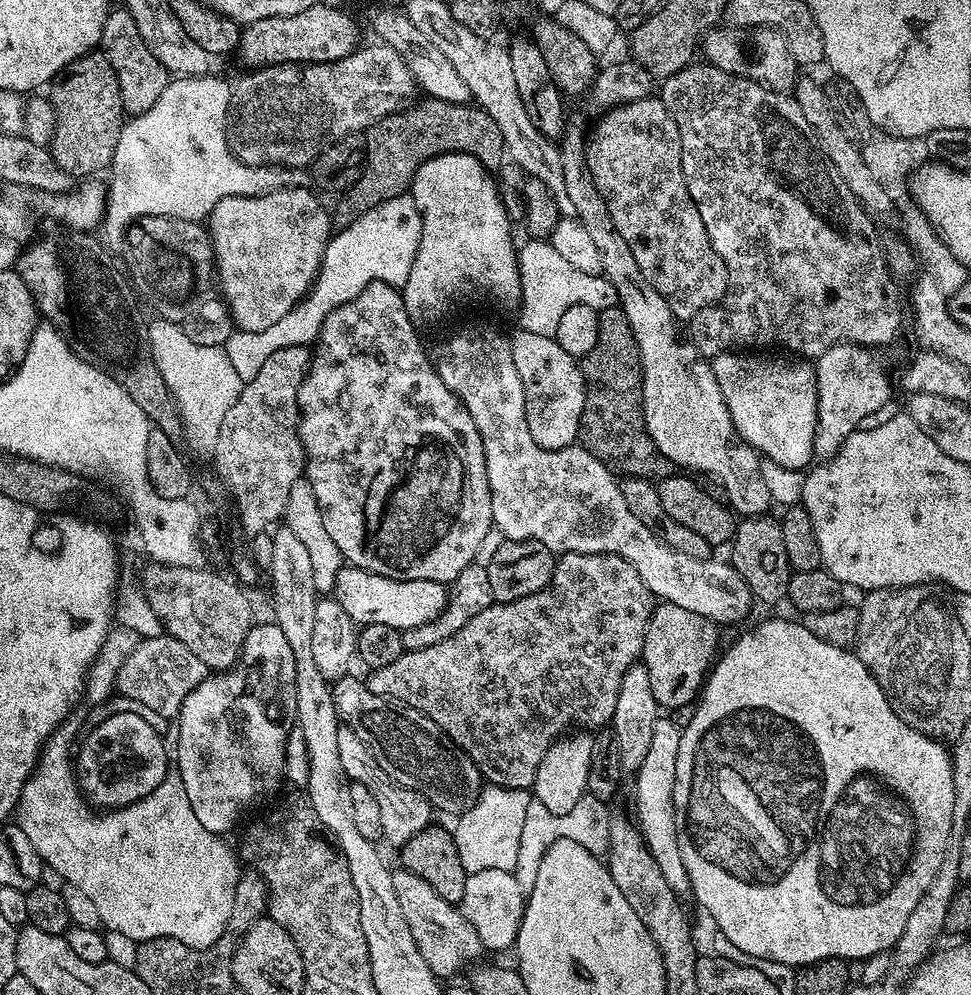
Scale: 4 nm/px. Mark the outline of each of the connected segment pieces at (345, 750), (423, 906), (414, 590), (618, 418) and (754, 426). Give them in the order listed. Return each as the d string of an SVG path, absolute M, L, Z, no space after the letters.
M341 726L338 730L338 758L342 761L342 770L348 776L349 781L353 784L366 786L370 794L374 794L377 800L380 812L382 814L382 830L384 831L383 839L389 840L393 846L405 844L418 830L427 828L434 820L434 809L427 800L418 799L413 788L403 788L400 784L395 784L378 766L378 758L370 754L370 750L360 741L358 734L347 726Z
M403 866L393 871L392 885L398 898L398 906L402 906L402 918L406 918L410 934L414 934L414 946L418 946L418 954L422 954L426 966L430 966L437 978L452 976L463 964L471 965L481 959L482 949L478 934L474 934L474 926L466 922L457 905L438 898L438 894L434 894L434 886L430 886L425 880L418 878L418 874L409 872Z
M351 566L340 569L340 580L342 588L344 584L345 597L343 596L343 599L352 600L350 611L353 621L356 622L380 620L384 624L393 624L395 628L401 630L422 626L438 618L438 614L442 614L444 604L448 600L445 585L438 582L395 580Z
M618 306L600 312L598 342L594 342L594 350L582 358L582 371L584 409L580 419L579 443L617 477L659 481L662 457L653 449L652 439L644 424L640 345L630 330L626 314Z
M733 350L710 360L712 373L722 390L722 398L730 410L736 433L761 457L787 468L807 469L814 460L812 447L816 433L816 407L820 402L815 367L804 358L789 358L784 354L760 355L764 354Z

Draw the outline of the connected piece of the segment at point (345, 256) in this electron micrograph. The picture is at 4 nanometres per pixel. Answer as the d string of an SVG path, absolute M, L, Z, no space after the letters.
M411 194L390 198L374 206L374 210L366 210L366 214L359 216L349 228L339 229L329 239L320 263L318 283L314 288L316 304L296 304L286 314L286 318L278 318L278 322L274 322L274 326L266 326L266 330L234 330L222 345L238 378L246 382L256 377L258 370L262 370L262 362L266 362L270 354L286 350L286 346L308 348L315 345L329 314L338 310L338 306L358 298L358 294L362 294L362 290L366 290L366 286L374 281L380 280L384 284L393 284L395 288L403 289L410 278L410 266L414 266L414 254L420 248L421 234L420 211L416 209Z

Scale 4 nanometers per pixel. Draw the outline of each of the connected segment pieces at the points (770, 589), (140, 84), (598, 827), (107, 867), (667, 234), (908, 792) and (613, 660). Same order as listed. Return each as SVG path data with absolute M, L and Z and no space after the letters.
M771 515L750 516L741 519L736 525L736 535L730 541L732 557L730 563L746 582L753 597L764 604L776 604L788 595L788 583L793 570L786 558L786 541L782 539L779 519Z
M127 10L109 11L99 47L116 71L125 113L139 114L150 110L150 106L154 106L154 102L162 98L162 90L166 90L170 73L162 66L162 62L158 62L158 58L154 58L154 54L138 34L138 26Z
M585 794L578 798L574 810L566 814L550 814L542 802L533 798L530 806L526 806L526 823L522 825L522 843L518 846L518 862L514 873L518 890L525 894L534 890L534 882L538 878L538 862L542 862L542 854L546 854L546 850L558 842L558 838L574 838L588 847L595 856L603 857L610 846L610 826L614 819L613 813L608 813L608 807L605 801Z
M80 706L73 707L64 722L45 740L36 768L28 775L20 795L19 826L45 863L40 883L57 890L63 889L65 884L72 884L82 890L90 902L94 902L101 925L107 929L103 941L108 960L114 965L133 969L138 947L136 942L153 940L159 936L191 948L214 946L214 942L218 942L218 938L229 931L228 924L233 923L235 888L242 877L237 853L233 849L232 853L219 835L206 830L198 822L190 806L186 787L176 770L168 771L164 781L145 800L128 804L125 808L105 811L96 817L97 813L78 787L74 760L70 755L73 751L72 739L81 735L80 727L83 724L83 710Z
M659 98L621 104L603 113L599 119L600 125L593 132L591 129L586 140L588 169L594 178L594 186L598 186L606 202L618 234L626 238L626 246L630 246L634 253L634 262L644 283L662 294L677 321L691 321L698 310L723 300L728 292L728 271L706 234L706 226L702 222L702 214L698 214L694 198L690 198L690 190L682 174L678 126Z
M764 620L764 621L762 621L762 622L761 622L761 624L756 624L756 625L754 625L754 626L753 626L753 628L752 628L752 629L750 629L750 630L748 630L748 629L747 629L747 630L744 630L744 631L742 631L742 634L741 634L741 637L740 637L740 638L738 638L738 642L737 642L737 643L735 643L735 645L734 645L734 646L733 646L733 648L732 648L732 649L730 649L730 650L728 650L728 651L725 651L725 652L724 652L724 653L723 653L723 655L721 655L721 656L720 656L720 657L719 657L719 659L717 659L717 660L716 660L716 661L715 661L715 664L714 664L714 667L713 667L713 668L712 668L712 669L711 669L711 672L710 672L710 675L709 675L709 677L708 677L708 679L707 679L707 681L706 681L706 683L705 683L705 685L704 685L704 687L703 687L703 689L702 689L702 699L701 699L701 700L700 700L700 701L699 701L699 703L697 703L697 704L696 704L696 705L695 705L695 708L694 708L694 714L693 714L693 717L692 717L692 718L691 718L691 719L690 719L690 724L689 724L689 725L688 725L688 726L686 726L686 727L685 727L685 728L684 728L684 729L683 729L683 730L682 730L682 731L681 731L681 734L680 734L680 745L679 745L679 746L678 746L678 766L677 766L677 767L676 767L676 777L675 777L675 778L674 778L674 794L673 794L673 795L672 795L672 797L673 797L673 798L674 798L674 810L675 810L675 811L676 811L676 829L677 829L677 830L678 830L678 850L682 850L682 862L683 862L683 863L684 863L684 865L685 865L685 866L686 866L686 874L687 874L687 875L688 875L688 883L689 883L689 885L690 885L690 892L691 892L691 895L693 895L693 894L694 894L694 895L696 895L696 900L697 900L697 902L698 902L698 903L700 903L700 904L701 904L701 906L702 906L702 907L704 907L704 908L705 908L705 910L706 910L706 911L708 911L708 912L709 912L709 914L710 914L710 915L712 915L712 920L713 920L713 922L714 922L714 923L716 923L716 924L717 924L717 926L718 926L718 927L720 927L720 932L721 932L721 934L722 934L722 935L724 935L724 936L725 936L725 938L726 938L726 939L728 939L728 940L729 940L729 942L730 942L730 943L732 943L732 944L733 944L733 946L734 946L734 947L736 947L736 948L737 948L737 950L738 950L738 951L740 951L740 952L745 952L745 954L746 954L746 955L748 955L748 956L753 956L753 958L752 958L752 957L748 957L748 958L751 958L751 959L752 959L752 960L753 960L753 961L756 961L756 960L773 960L773 962L774 962L774 963L776 963L776 964L796 964L796 965L795 965L795 966L807 966L807 965L810 965L810 964L817 964L817 963L818 963L818 962L819 962L819 960L825 960L825 959L826 959L826 958L834 958L834 957L835 957L835 956L836 956L836 957L837 957L837 958L839 958L839 960L846 960L846 961L849 961L849 962L855 962L855 960L857 960L857 962L863 962L863 961L865 961L865 960L867 960L867 959L868 959L868 957L870 957L870 956L873 956L873 955L874 955L874 954L878 954L878 953L879 953L879 952L886 952L886 951L889 951L889 950L892 950L892 949L895 949L895 947L896 947L896 943L897 943L897 942L898 942L898 938L902 938L902 930L906 930L906 921L908 921L908 919L909 919L909 918L910 918L910 914L911 914L911 912L912 912L912 911L914 911L914 906L918 906L918 898L922 898L922 894L926 894L926 890L927 890L927 889L928 889L928 887L929 887L929 886L930 886L930 882L934 882L934 878L935 878L935 874L936 874L936 873L938 873L938 866L940 866L940 865L941 865L941 863L942 863L942 854L944 854L944 853L945 853L945 843L946 843L946 838L947 838L947 836L949 836L949 834L950 834L950 826L951 826L951 811L952 811L952 809L954 809L954 778L953 778L953 777L952 777L952 757L951 757L951 755L950 755L950 752L949 752L949 749L948 749L948 748L947 748L947 747L945 747L945 745L944 745L944 744L943 744L943 743L940 743L940 742L937 742L937 741L935 741L935 740L932 740L932 739L931 739L931 738L929 738L929 736L924 736L924 735L923 735L923 734L922 734L922 733L920 733L920 732L919 732L919 731L918 731L918 730L914 730L914 729L913 729L913 728L911 728L911 727L910 727L910 726L906 726L906 722L902 722L902 718L898 718L898 714L894 714L894 710L893 710L893 709L892 709L892 707L891 707L891 706L890 706L890 702L889 702L889 701L888 701L888 699L887 699L887 698L886 698L886 694L885 694L885 693L884 693L884 692L883 692L883 690L881 690L881 689L880 689L880 687L879 687L879 686L878 686L878 682L877 682L877 681L876 681L876 679L874 679L874 678L873 678L873 676L872 676L872 675L871 675L871 674L870 674L870 670L869 670L869 669L868 669L868 667L866 667L866 665L865 665L865 664L863 664L863 663L862 663L862 662L861 662L861 661L860 661L860 657L859 657L859 656L857 656L857 655L856 655L856 653L855 653L855 651L852 651L852 650L849 650L849 649L847 649L847 648L839 648L839 647L838 647L838 646L830 646L830 645L829 645L829 644L827 644L827 643L826 643L826 642L822 642L822 641L821 641L821 640L819 640L819 639L818 639L818 638L814 638L814 634L810 634L810 630L806 630L806 629L805 629L805 628L804 628L804 625L803 625L803 623L800 623L800 622L797 622L797 621L796 621L796 624L795 624L795 622L794 622L794 621L792 621L792 620Z
M577 552L563 553L554 566L554 574L550 582L542 590L530 594L526 598L518 598L514 602L505 604L492 603L482 614L474 614L458 634L438 642L438 646L426 646L422 650L413 652L405 650L398 662L390 662L390 666L371 669L367 673L368 689L374 694L384 696L388 700L399 700L401 704L408 704L414 710L426 714L443 730L445 736L452 743L457 744L469 758L480 767L480 775L489 785L497 788L527 788L531 789L534 778L538 774L538 766L552 745L571 724L585 724L588 728L599 729L612 723L614 706L618 706L618 690L622 680L633 664L641 659L644 651L644 635L648 629L648 619L652 617L654 597L648 591L646 582L638 574L626 558L614 554L578 554Z

